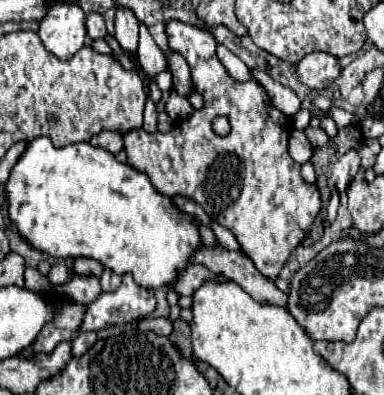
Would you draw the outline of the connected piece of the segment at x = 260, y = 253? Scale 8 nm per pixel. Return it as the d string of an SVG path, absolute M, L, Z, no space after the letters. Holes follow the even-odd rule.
M169 20L165 22L165 34L169 48L187 60L193 88L199 88L205 106L167 134L127 132L123 136L127 164L159 184L155 186L159 194L167 198L185 196L201 204L207 216L233 232L255 268L265 278L275 280L291 250L307 236L321 208L317 186L301 178L301 164L287 152L291 120L273 106L263 84L255 80L237 82L229 76L215 54L217 42L207 30ZM217 116L229 118L229 136L217 136L211 130L211 120Z

